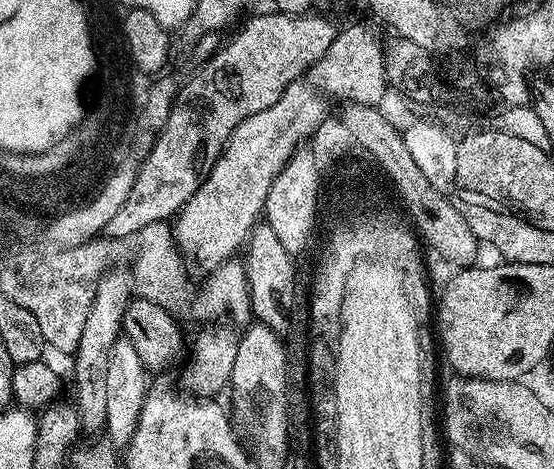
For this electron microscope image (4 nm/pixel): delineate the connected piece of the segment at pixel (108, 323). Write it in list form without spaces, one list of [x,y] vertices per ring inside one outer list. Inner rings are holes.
[[[106,275],[100,281],[93,304],[89,307],[87,322],[83,326],[83,334],[79,338],[79,346],[75,353],[77,361],[73,364],[73,380],[77,383],[77,398],[75,398],[76,410],[80,420],[80,427],[104,429],[107,418],[106,401],[106,377],[108,355],[118,337],[122,335],[122,320],[124,318],[125,305],[131,299],[131,292],[121,276]]]

